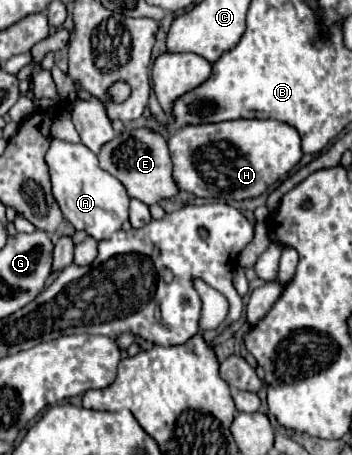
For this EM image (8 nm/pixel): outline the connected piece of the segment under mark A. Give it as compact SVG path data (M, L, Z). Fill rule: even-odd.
M52 139L46 151L46 165L52 177L52 193L64 213L64 217L76 227L84 229L96 241L110 237L128 219L128 193L124 185L100 169L98 157L82 143L68 143Z

